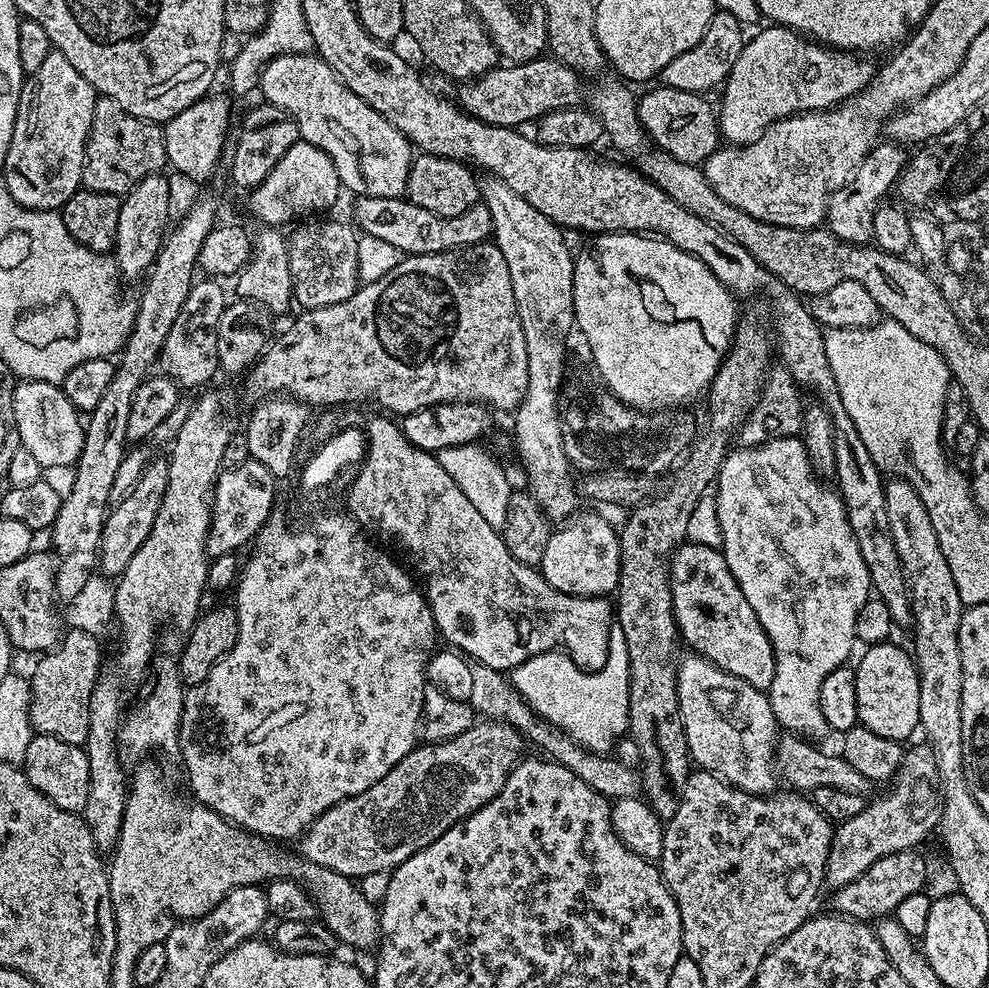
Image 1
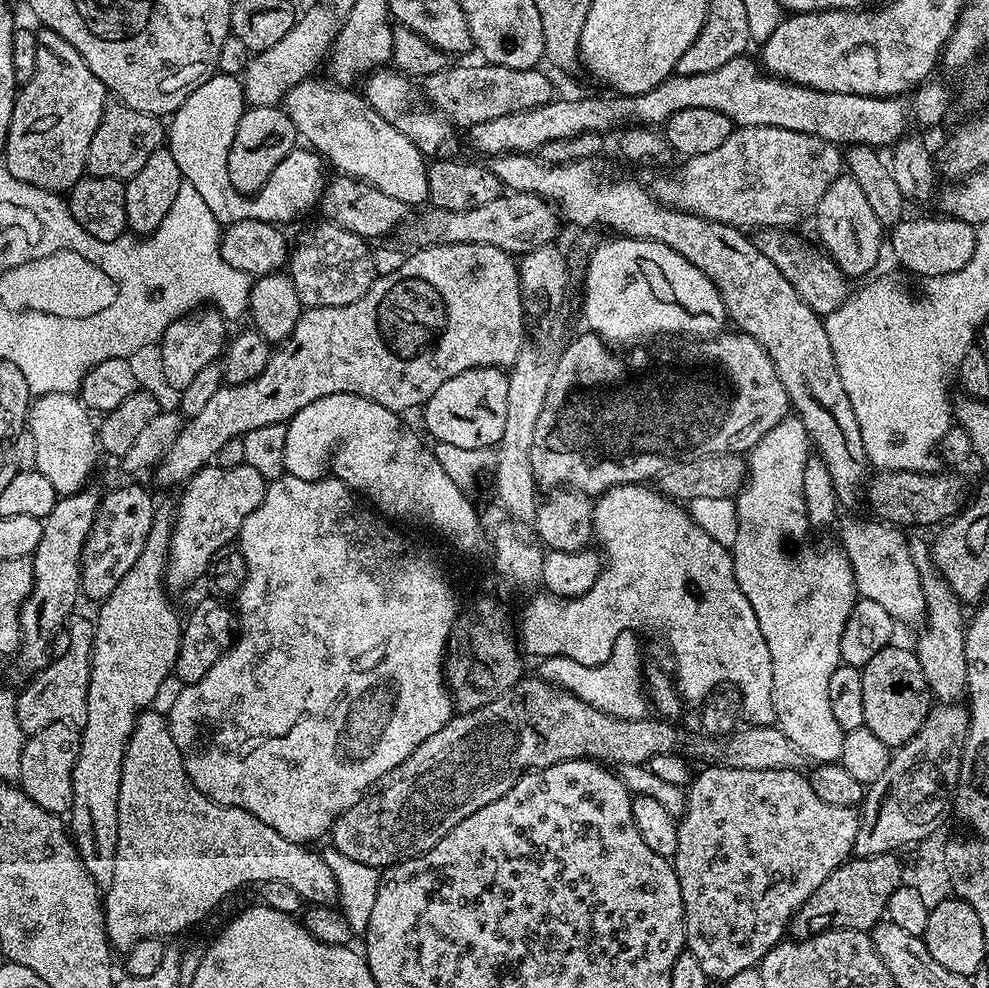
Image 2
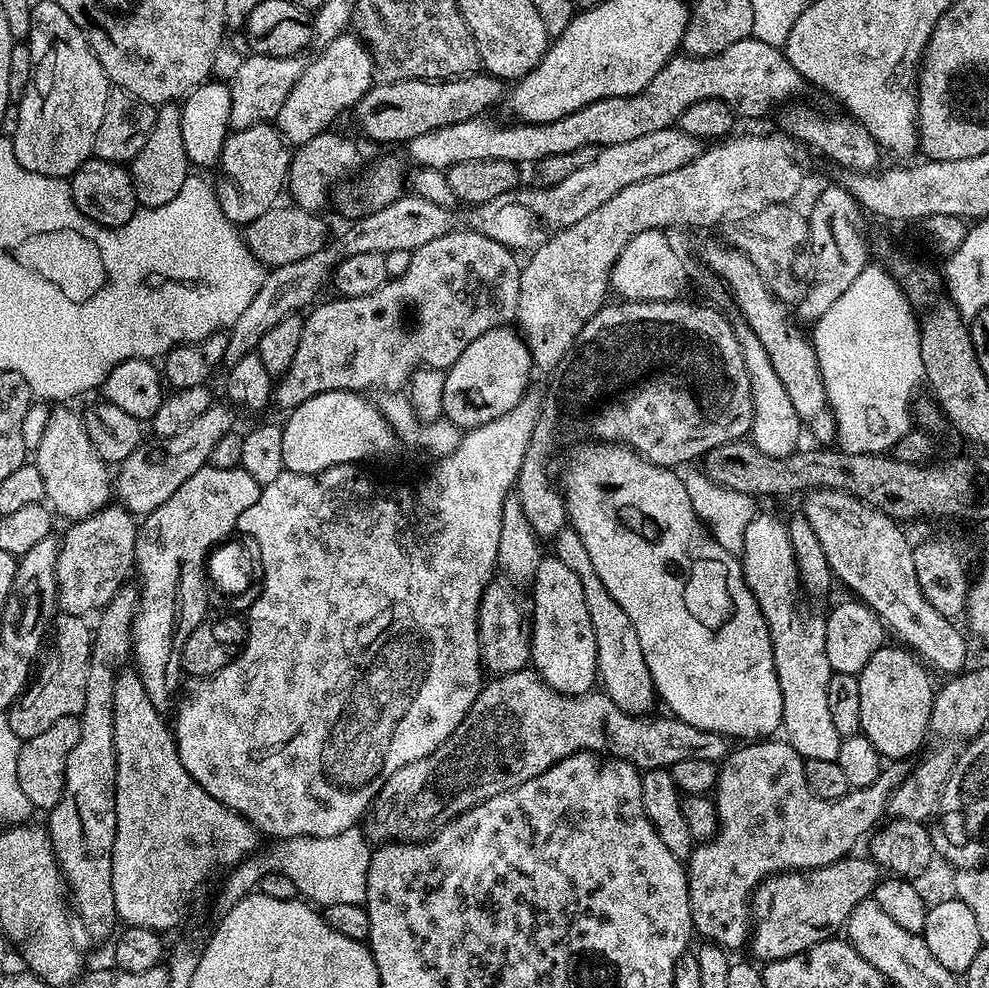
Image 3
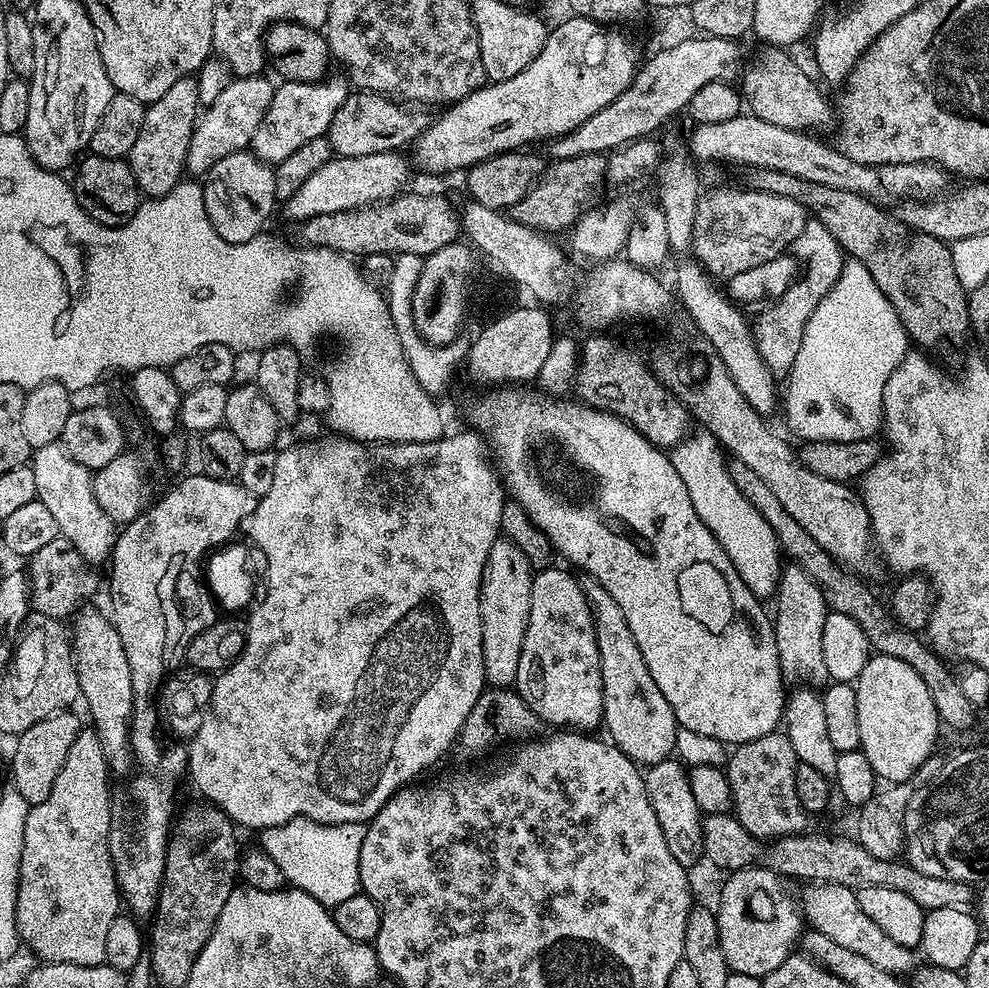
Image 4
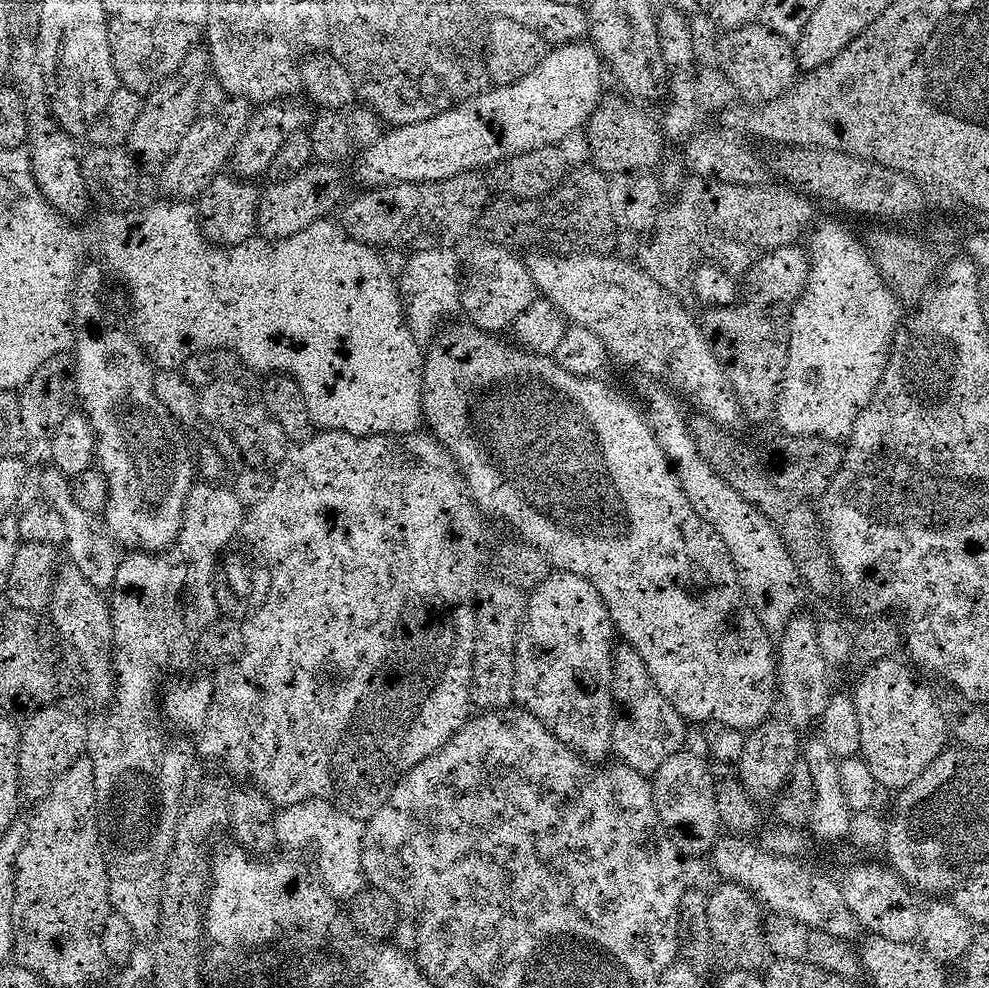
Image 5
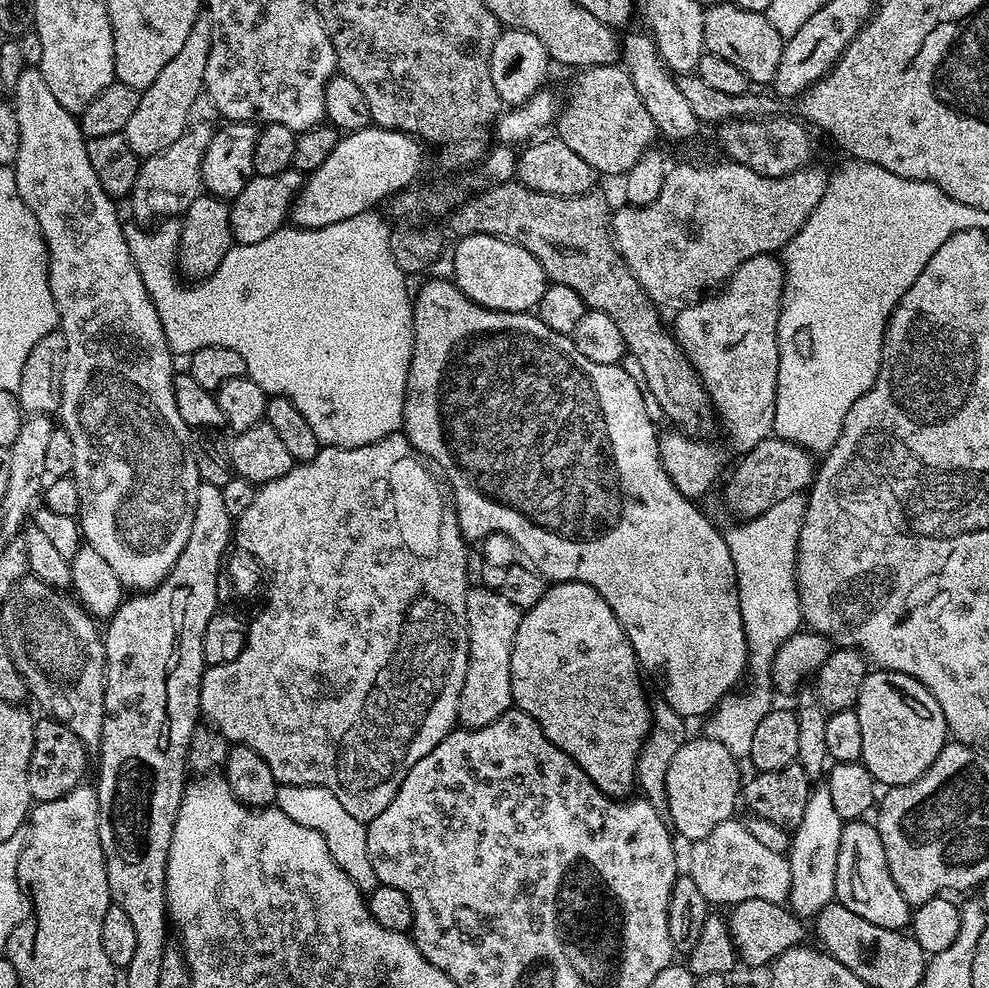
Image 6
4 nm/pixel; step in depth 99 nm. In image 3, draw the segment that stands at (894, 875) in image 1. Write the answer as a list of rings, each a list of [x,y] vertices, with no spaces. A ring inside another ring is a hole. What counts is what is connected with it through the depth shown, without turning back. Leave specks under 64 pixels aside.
[[[852,854],[826,868],[809,868],[765,880],[750,897],[750,948],[752,944],[752,952],[757,956],[755,959],[760,962],[781,960],[810,950],[810,946],[818,942],[833,939],[839,933],[836,931],[839,928],[841,931],[847,925],[850,914],[858,905],[875,893],[881,879],[882,869],[879,864],[871,858],[859,860],[856,854]]]

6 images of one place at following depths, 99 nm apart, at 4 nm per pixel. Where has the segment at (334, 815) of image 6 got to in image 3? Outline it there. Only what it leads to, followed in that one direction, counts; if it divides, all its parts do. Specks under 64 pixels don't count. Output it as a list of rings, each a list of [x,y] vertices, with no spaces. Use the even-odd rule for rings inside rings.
[[[359,827],[347,828],[342,834],[334,834],[330,838],[295,836],[269,844],[272,845],[265,850],[264,860],[260,854],[253,854],[225,875],[228,877],[225,878],[224,885],[216,896],[216,905],[212,908],[213,917],[226,915],[245,894],[253,891],[264,877],[266,869],[286,874],[286,878],[294,882],[297,893],[313,905],[364,904],[370,844]]]

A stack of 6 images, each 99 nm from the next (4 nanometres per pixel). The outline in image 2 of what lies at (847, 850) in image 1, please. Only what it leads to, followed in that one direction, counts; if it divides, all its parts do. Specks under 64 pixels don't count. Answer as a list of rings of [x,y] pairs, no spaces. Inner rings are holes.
[[[940,702],[929,707],[928,716],[922,722],[918,734],[914,734],[910,742],[895,749],[890,758],[890,766],[886,766],[885,772],[878,777],[878,782],[867,785],[864,803],[859,809],[860,825],[854,849],[857,857],[877,856],[887,852],[896,854],[901,851],[899,848],[904,848],[907,844],[919,845],[935,833],[932,831],[943,822],[944,815],[953,811],[956,783],[960,777],[960,753],[968,736],[970,719],[969,709],[962,705],[960,702]]]

